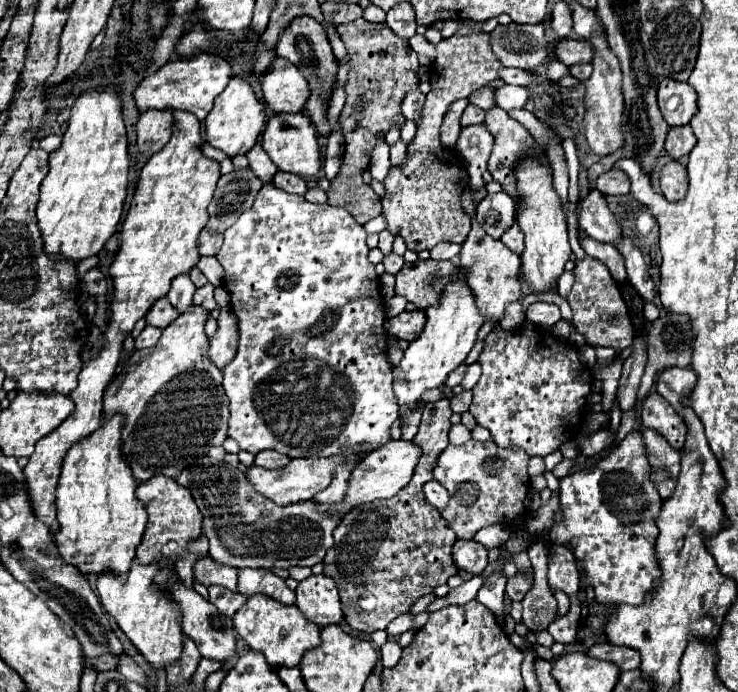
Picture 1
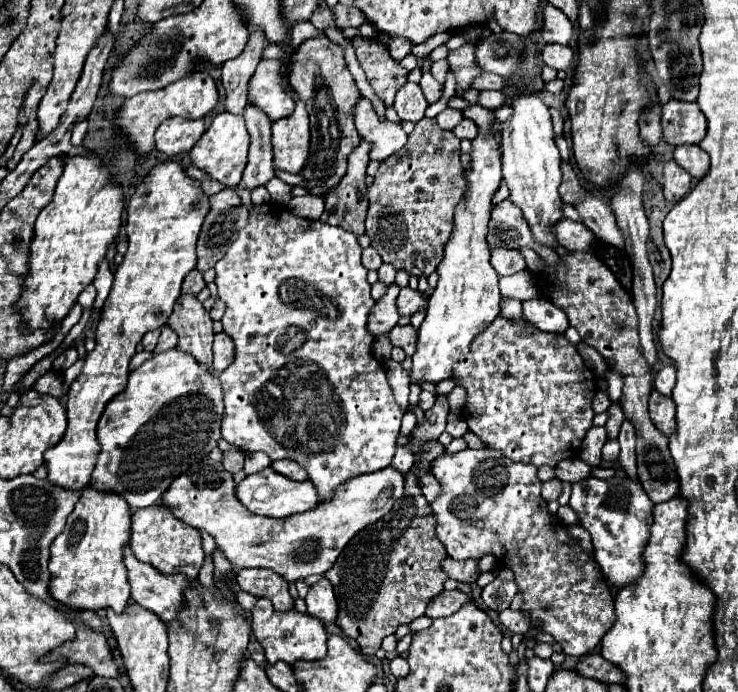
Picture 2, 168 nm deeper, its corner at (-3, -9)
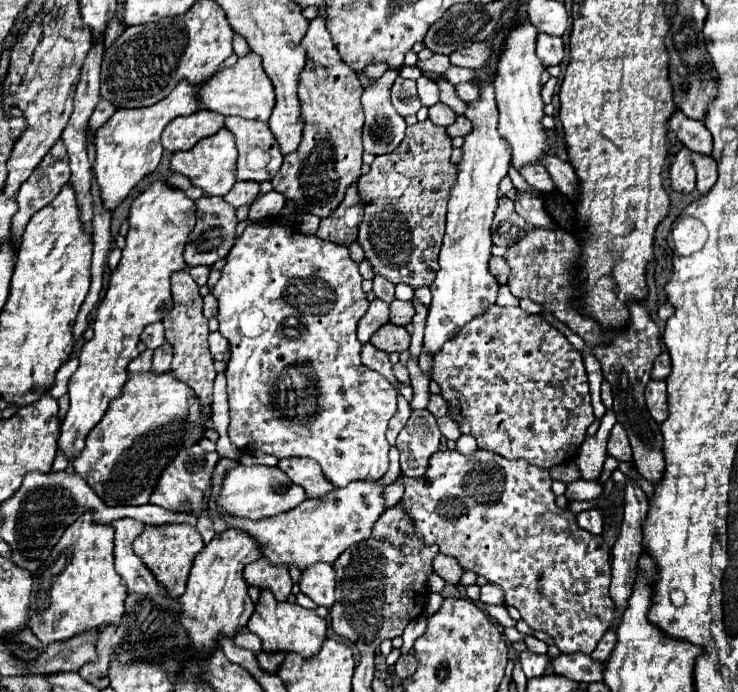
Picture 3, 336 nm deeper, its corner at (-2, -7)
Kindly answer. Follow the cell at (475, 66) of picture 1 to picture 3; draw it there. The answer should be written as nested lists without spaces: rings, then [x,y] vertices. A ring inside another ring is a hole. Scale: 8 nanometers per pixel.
[[[431,120],[417,122],[407,128],[403,142],[389,154],[375,156],[369,174],[361,176],[357,182],[361,200],[365,202],[365,216],[359,226],[359,244],[365,250],[365,258],[371,262],[375,274],[385,276],[393,284],[405,282],[411,288],[431,286],[437,272],[439,248],[445,232],[445,214],[451,186],[455,184],[457,164],[451,162],[451,138],[445,128],[435,126]]]

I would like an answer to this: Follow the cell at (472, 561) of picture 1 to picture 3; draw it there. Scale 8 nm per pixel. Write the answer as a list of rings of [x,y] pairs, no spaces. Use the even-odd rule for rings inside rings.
[[[439,554],[439,556],[435,558],[433,568],[435,568],[435,572],[437,572],[445,582],[449,582],[449,584],[459,584],[459,580],[461,580],[461,576],[463,576],[463,572],[465,572],[455,558],[445,556],[445,554]]]

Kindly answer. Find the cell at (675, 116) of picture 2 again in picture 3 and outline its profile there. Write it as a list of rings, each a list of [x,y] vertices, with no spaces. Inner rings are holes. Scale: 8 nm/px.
[[[677,110],[669,118],[667,126],[671,132],[675,132],[677,140],[681,144],[685,144],[689,150],[701,152],[701,154],[711,154],[711,132],[705,128],[705,124],[701,120],[687,118],[681,110]]]

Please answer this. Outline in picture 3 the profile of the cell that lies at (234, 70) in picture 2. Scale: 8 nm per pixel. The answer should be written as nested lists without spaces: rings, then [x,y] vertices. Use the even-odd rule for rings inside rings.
[[[227,116],[225,126],[237,140],[237,180],[271,180],[279,172],[283,156],[269,132],[269,126],[241,116]]]

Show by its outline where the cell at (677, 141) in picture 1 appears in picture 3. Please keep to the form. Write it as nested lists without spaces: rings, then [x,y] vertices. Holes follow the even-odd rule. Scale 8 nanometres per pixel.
[[[697,152],[691,154],[691,160],[693,160],[695,172],[697,172],[697,190],[701,194],[705,194],[717,182],[717,162],[711,156],[697,154]]]

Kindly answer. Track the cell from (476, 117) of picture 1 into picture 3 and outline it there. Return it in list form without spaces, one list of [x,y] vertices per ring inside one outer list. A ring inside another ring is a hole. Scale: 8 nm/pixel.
[[[459,116],[457,120],[455,120],[455,124],[451,124],[449,128],[447,128],[447,134],[451,136],[451,138],[455,138],[455,136],[467,136],[471,132],[471,124],[469,124],[469,120],[465,118],[465,116]]]

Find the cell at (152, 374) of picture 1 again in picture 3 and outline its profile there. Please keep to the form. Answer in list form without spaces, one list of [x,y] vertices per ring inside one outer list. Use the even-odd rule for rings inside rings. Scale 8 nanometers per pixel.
[[[153,370],[131,374],[119,398],[111,400],[103,420],[87,434],[85,450],[77,456],[73,468],[75,472],[95,490],[95,494],[109,506],[141,506],[149,502],[161,472],[167,464],[181,452],[197,444],[207,430],[207,418],[203,416],[201,402],[195,392],[181,380],[177,380],[171,372],[157,374]]]

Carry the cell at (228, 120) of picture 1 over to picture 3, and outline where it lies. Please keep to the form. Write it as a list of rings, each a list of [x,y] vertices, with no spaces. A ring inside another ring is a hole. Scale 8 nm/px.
[[[221,128],[221,132],[199,140],[189,152],[175,152],[171,156],[171,170],[189,176],[193,180],[193,186],[203,188],[207,196],[225,196],[237,182],[235,168],[237,168],[235,136],[227,128]]]

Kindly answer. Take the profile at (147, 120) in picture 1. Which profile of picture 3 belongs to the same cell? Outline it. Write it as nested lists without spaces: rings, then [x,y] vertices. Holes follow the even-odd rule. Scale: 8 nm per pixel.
[[[197,110],[191,116],[179,116],[167,124],[161,134],[161,144],[169,152],[191,150],[201,138],[213,136],[219,128],[223,128],[225,116],[211,110]]]

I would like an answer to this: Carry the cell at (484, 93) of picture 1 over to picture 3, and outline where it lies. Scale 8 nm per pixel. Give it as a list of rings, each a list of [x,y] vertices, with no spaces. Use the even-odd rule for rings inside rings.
[[[421,76],[417,80],[417,88],[419,88],[419,98],[421,98],[423,106],[433,106],[439,102],[439,86],[433,80]]]

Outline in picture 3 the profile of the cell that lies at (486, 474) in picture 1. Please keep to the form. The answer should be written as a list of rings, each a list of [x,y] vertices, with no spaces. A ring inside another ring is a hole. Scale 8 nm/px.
[[[445,450],[445,452],[435,452],[429,460],[429,468],[425,472],[425,476],[421,480],[409,480],[405,478],[405,494],[403,494],[403,504],[405,510],[409,510],[409,516],[415,520],[415,528],[417,534],[423,538],[425,544],[437,544],[441,554],[453,556],[459,560],[459,564],[465,570],[473,570],[479,576],[485,576],[489,582],[499,584],[505,592],[505,604],[507,606],[515,606],[521,612],[521,618],[533,628],[533,630],[543,630],[547,632],[557,648],[565,654],[575,654],[575,652],[583,652],[583,654],[591,654],[593,648],[597,646],[597,642],[603,638],[603,634],[611,628],[613,620],[615,620],[615,604],[609,596],[609,582],[611,582],[611,566],[609,566],[609,546],[605,544],[605,540],[601,536],[595,536],[583,528],[577,526],[575,522],[575,514],[563,508],[555,506],[555,494],[551,490],[551,476],[549,470],[531,466],[525,460],[507,460],[499,454],[487,452],[487,450],[477,450],[471,456],[463,456],[457,450]]]

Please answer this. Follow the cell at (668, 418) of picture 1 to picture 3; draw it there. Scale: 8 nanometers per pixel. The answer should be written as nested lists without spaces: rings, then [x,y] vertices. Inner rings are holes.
[[[651,380],[647,384],[647,390],[645,390],[645,398],[647,398],[647,408],[649,408],[649,414],[653,416],[655,422],[665,422],[667,416],[669,416],[669,404],[667,404],[667,386],[665,382],[655,382]]]

